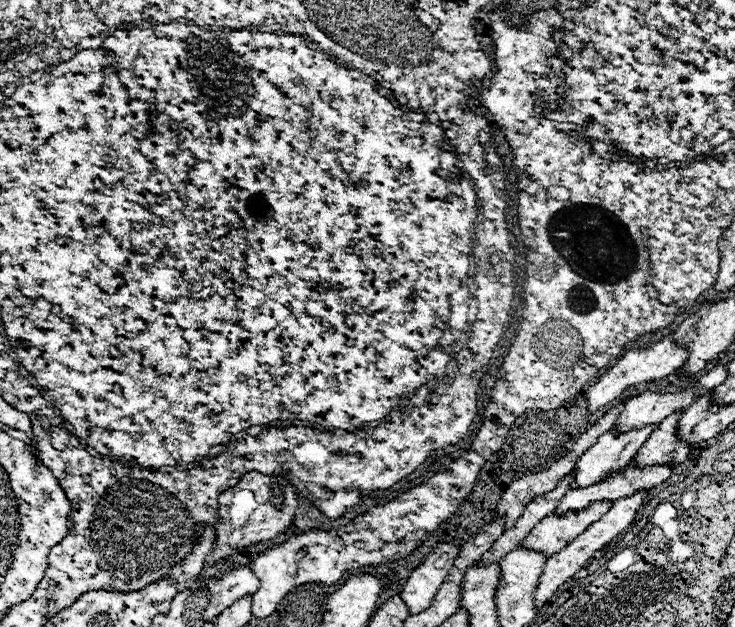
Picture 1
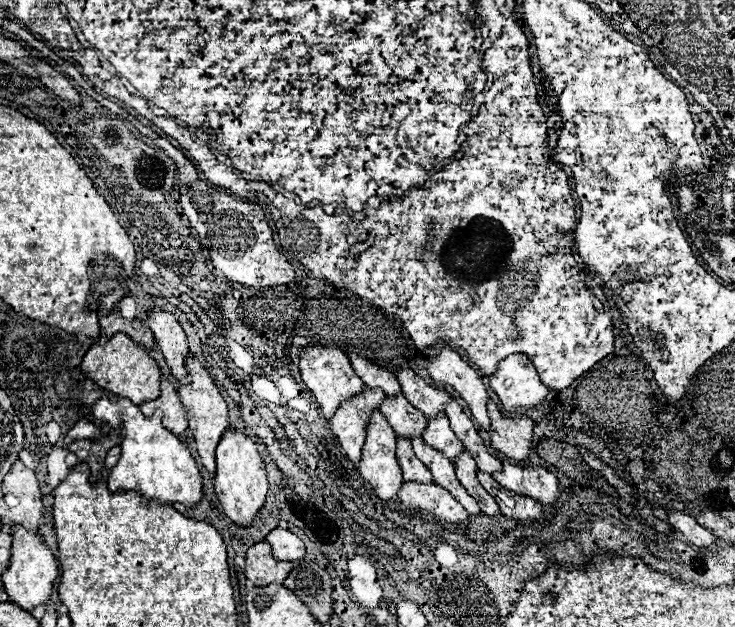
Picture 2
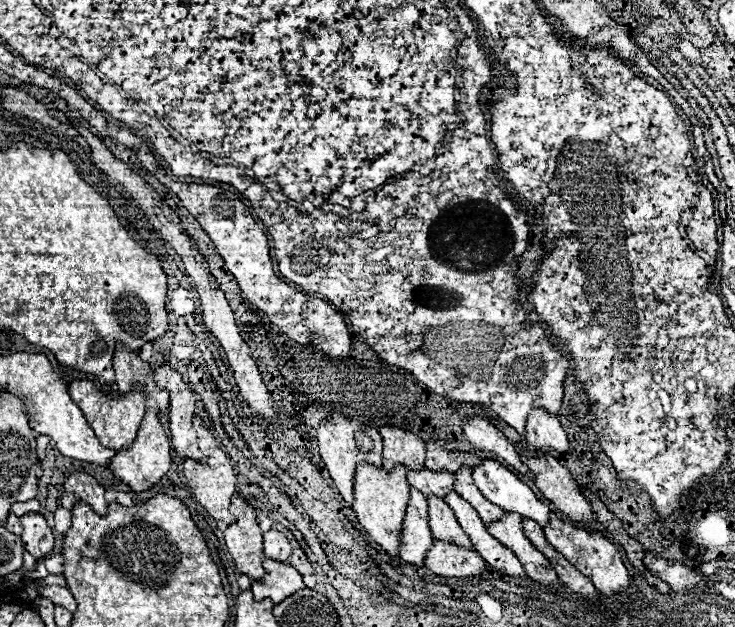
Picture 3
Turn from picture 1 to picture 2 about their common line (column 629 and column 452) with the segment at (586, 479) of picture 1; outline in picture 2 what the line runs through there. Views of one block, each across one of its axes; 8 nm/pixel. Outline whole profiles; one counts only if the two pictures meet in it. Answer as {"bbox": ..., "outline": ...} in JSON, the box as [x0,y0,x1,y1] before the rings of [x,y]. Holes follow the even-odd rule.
{"bbox":[422,416,464,462],"outline":[[[436,416],[434,420],[430,420],[422,438],[426,440],[428,446],[444,452],[450,462],[454,462],[464,452],[464,446],[450,430],[450,422],[446,416]]]}

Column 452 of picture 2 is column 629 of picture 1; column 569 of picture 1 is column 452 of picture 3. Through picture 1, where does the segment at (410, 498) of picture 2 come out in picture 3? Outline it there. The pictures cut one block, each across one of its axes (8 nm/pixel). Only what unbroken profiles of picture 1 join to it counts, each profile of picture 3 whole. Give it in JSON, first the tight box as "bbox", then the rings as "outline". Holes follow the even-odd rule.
{"bbox":[426,540,486,578],"outline":[[[436,540],[426,556],[426,568],[444,578],[476,578],[486,570],[486,562],[478,552]]]}

